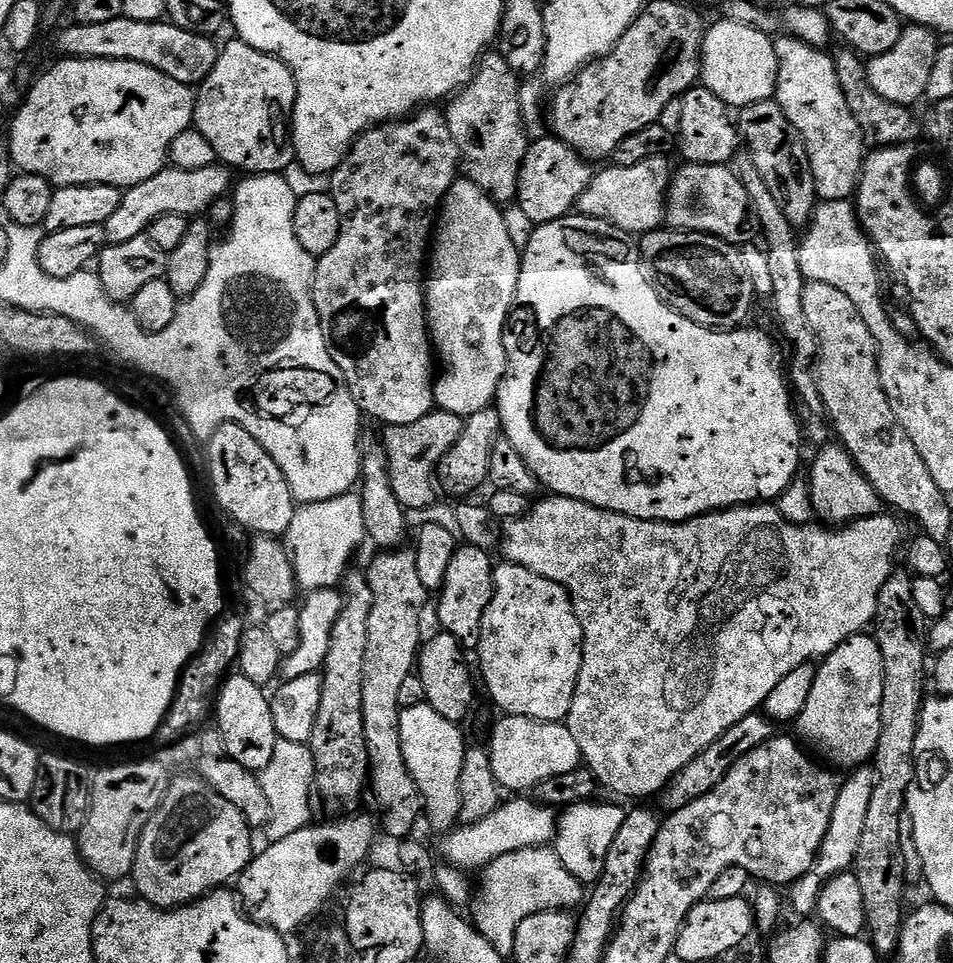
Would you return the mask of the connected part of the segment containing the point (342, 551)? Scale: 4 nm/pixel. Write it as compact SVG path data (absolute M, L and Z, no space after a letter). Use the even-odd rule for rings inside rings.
M355 491L347 492L344 496L338 498L330 498L326 502L314 502L313 504L301 504L297 507L294 514L294 522L290 522L290 530L286 534L286 544L290 549L290 559L292 562L292 568L296 571L296 582L301 589L311 590L314 588L336 588L337 585L343 581L345 573L349 571L350 565L348 563L352 560L352 555L360 548L360 543L365 543L366 537L364 531L366 530L366 522L362 522L362 502L359 495Z

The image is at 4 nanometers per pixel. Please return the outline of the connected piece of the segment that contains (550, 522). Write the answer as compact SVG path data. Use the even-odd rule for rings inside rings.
M552 494L547 498L549 500L537 499L535 503L531 505L526 515L517 520L507 521L507 523L503 525L503 535L505 532L508 537L506 537L505 540L503 537L503 539L499 541L498 548L499 551L504 551L503 559L507 561L507 563L526 566L526 570L534 570L534 574L538 574L542 578L546 578L550 582L554 582L558 586L565 588L572 598L572 605L578 614L578 622L584 631L584 643L591 647L593 644L593 646L596 647L596 652L588 650L584 653L584 661L582 662L582 670L580 671L578 686L574 694L574 702L570 706L570 714L568 715L566 723L570 734L574 734L574 742L578 742L578 750L580 751L583 763L595 774L597 781L599 781L603 787L605 784L610 791L617 792L620 796L652 796L655 792L663 793L668 781L673 780L676 774L681 772L694 758L698 758L698 754L702 754L702 750L706 750L706 746L710 746L710 742L722 738L722 734L726 734L726 730L730 730L730 726L742 722L742 718L746 718L754 711L763 709L766 698L772 693L774 686L778 686L778 682L782 682L782 678L786 678L786 674L790 674L790 670L798 670L798 666L802 666L803 664L819 662L823 660L824 657L829 656L842 642L846 642L852 636L861 635L861 633L867 629L864 627L866 627L867 624L869 627L869 625L875 621L878 594L882 590L882 586L892 577L894 571L892 559L895 558L896 551L900 548L899 522L901 523L901 521L892 514L869 516L868 519L855 520L852 523L845 524L839 530L829 530L824 526L816 528L817 525L815 523L799 525L786 522L786 518L782 518L780 511L768 502L741 504L738 508L722 508L719 512L708 512L704 516L696 516L692 520L673 522L671 520L639 520L638 518L630 518L624 515L623 512L606 512L603 508L595 508L593 504L584 504L580 500L571 500L569 496Z

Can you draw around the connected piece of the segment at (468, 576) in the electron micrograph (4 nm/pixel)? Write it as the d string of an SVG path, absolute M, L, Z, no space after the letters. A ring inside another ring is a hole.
M469 544L457 547L454 559L446 570L446 582L438 593L440 601L436 604L436 616L440 619L439 627L445 632L454 634L465 649L477 647L480 638L482 618L486 614L486 606L490 604L494 588L494 560L486 550L475 548Z

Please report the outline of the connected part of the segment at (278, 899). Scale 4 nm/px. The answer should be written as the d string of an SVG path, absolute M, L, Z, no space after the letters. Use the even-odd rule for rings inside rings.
M348 816L329 824L313 822L255 853L238 877L238 900L248 919L275 932L296 932L332 895L336 887L363 862L378 834L377 821Z

